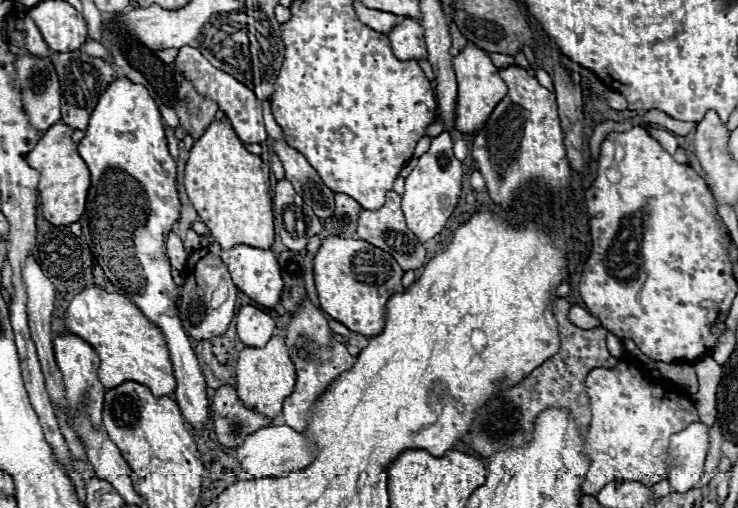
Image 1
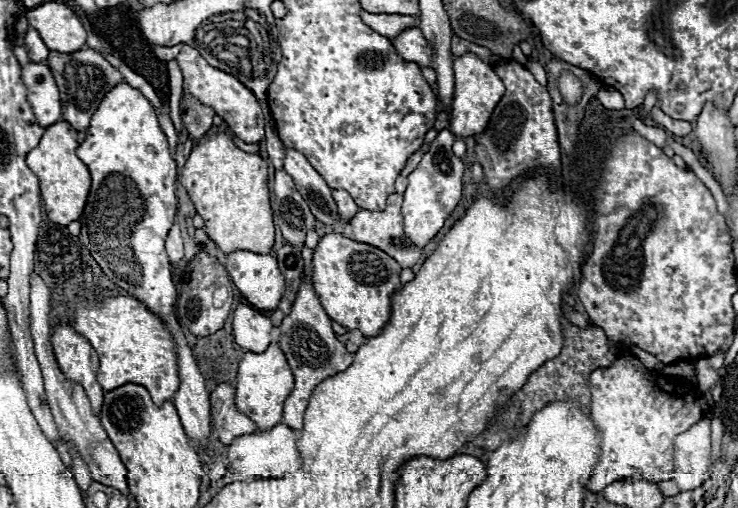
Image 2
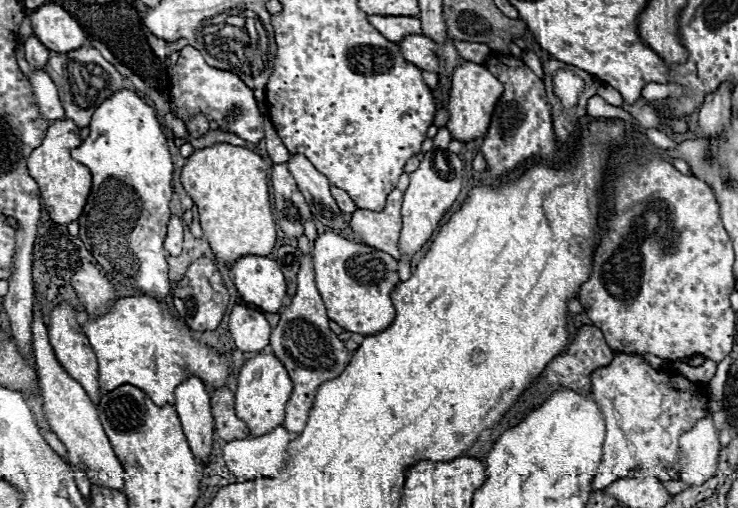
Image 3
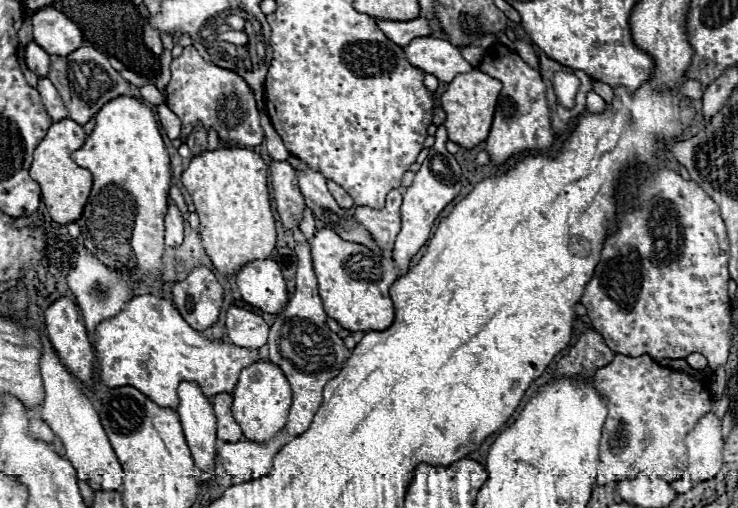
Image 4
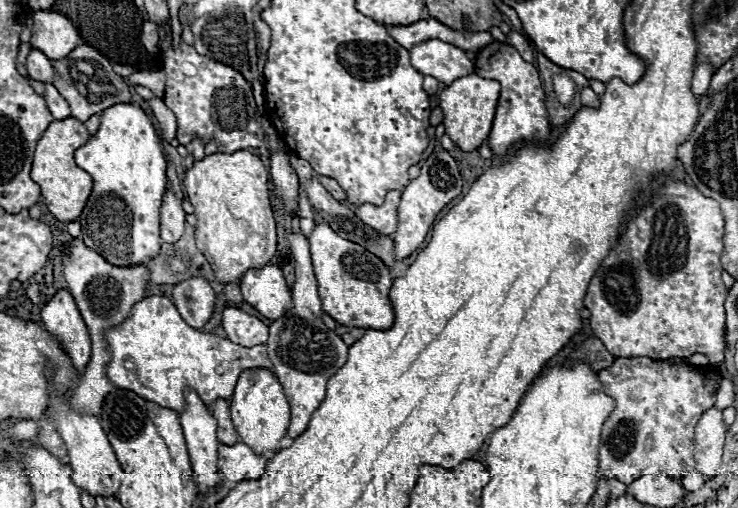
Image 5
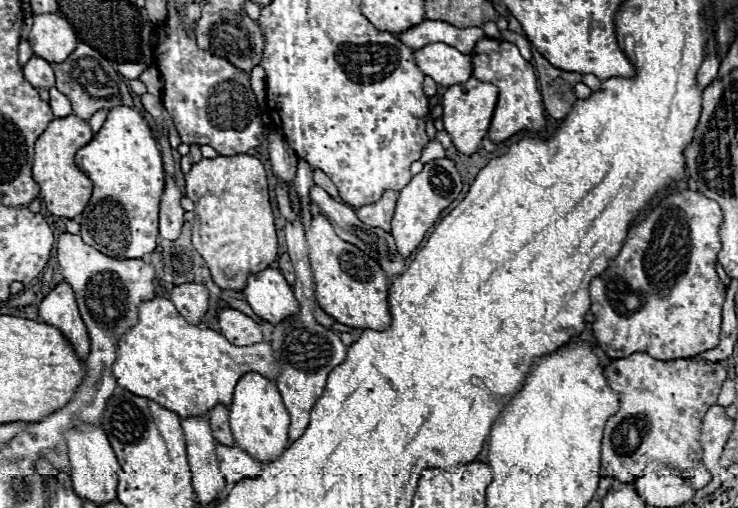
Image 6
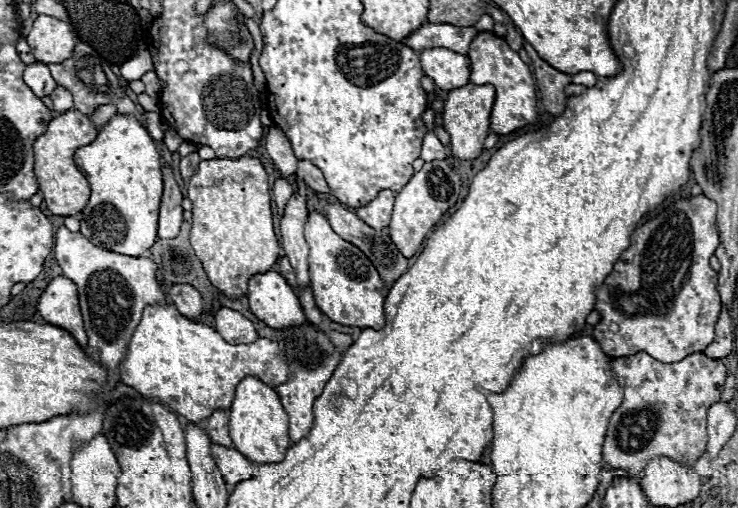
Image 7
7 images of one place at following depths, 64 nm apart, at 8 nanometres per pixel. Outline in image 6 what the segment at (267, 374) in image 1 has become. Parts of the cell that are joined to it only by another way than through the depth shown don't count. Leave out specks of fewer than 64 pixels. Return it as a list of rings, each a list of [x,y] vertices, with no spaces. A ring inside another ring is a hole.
[[[248,372],[238,380],[232,404],[230,404],[230,428],[236,438],[236,444],[242,444],[250,456],[258,456],[258,460],[274,460],[286,450],[288,442],[288,426],[290,416],[282,402],[282,396],[276,388],[276,382],[268,380],[258,372]]]

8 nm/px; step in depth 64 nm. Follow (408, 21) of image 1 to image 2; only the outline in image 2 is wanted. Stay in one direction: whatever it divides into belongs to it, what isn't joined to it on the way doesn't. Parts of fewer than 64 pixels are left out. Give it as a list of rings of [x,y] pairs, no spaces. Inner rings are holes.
[[[406,28],[394,40],[394,48],[406,62],[416,62],[420,66],[430,66],[430,44],[422,36],[420,28]]]

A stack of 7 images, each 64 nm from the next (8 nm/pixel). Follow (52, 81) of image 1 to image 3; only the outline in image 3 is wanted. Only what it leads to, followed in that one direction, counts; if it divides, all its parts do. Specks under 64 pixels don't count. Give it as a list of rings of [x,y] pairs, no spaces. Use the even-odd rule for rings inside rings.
[[[32,68],[30,74],[30,84],[32,84],[32,92],[34,92],[34,102],[42,114],[44,120],[48,122],[56,122],[64,118],[64,108],[58,100],[58,90],[52,82],[52,78],[48,76],[46,70],[42,68]]]

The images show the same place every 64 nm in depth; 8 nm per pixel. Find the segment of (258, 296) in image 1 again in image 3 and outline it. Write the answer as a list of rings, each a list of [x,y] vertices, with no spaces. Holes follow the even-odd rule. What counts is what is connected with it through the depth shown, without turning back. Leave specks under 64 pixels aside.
[[[242,256],[230,264],[240,296],[266,312],[278,312],[286,296],[286,280],[276,260],[268,256]]]

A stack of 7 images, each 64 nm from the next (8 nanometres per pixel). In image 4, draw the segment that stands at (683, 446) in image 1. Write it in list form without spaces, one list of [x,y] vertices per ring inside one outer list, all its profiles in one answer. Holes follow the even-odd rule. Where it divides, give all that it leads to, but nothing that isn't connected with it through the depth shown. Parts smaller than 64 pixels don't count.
[[[708,412],[692,432],[684,438],[688,450],[688,464],[684,476],[692,482],[706,482],[722,468],[722,434],[720,420],[714,412]]]

